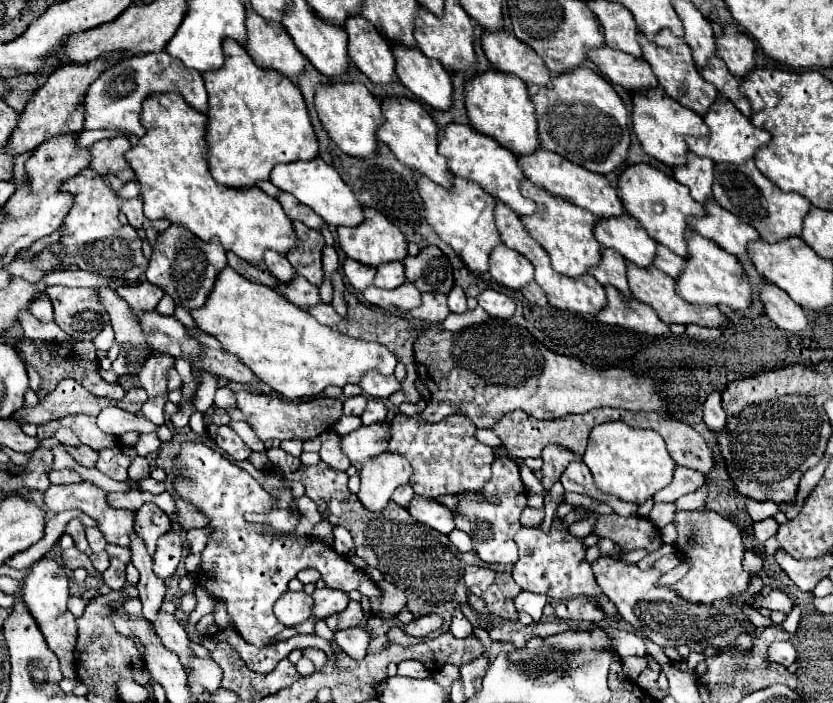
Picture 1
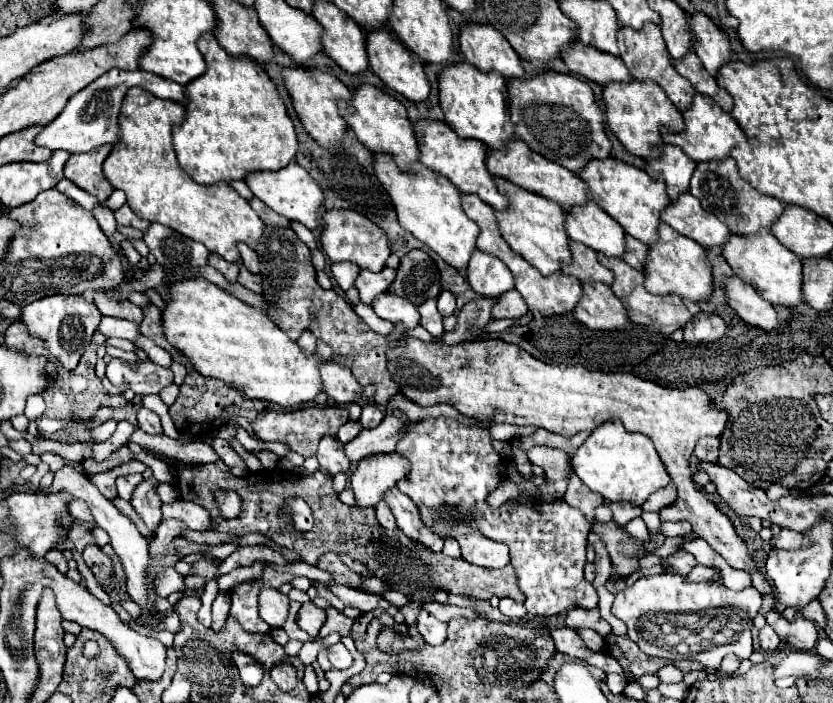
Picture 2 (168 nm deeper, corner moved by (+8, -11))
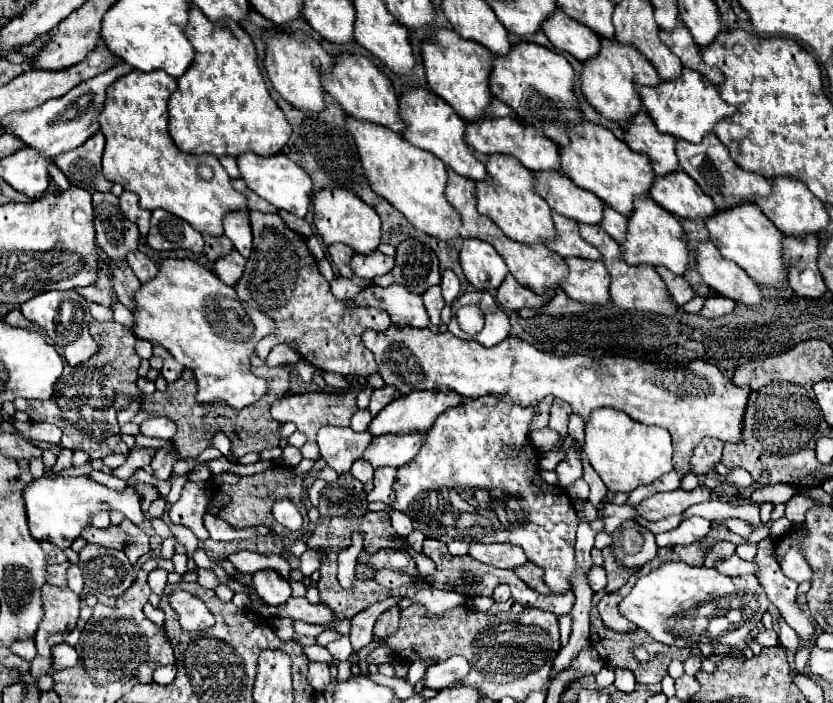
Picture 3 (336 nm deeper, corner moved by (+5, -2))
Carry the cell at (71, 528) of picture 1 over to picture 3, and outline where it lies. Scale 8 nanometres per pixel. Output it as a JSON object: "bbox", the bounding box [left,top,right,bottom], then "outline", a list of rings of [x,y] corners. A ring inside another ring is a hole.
{"bbox":[83,525,131,551],"outline":[[[109,525],[107,529],[89,527],[89,529],[85,529],[83,539],[89,541],[89,543],[97,543],[97,545],[103,545],[103,547],[109,547],[109,549],[119,549],[119,551],[125,549],[125,545],[131,543],[131,539],[125,535],[125,531],[117,525]]]}

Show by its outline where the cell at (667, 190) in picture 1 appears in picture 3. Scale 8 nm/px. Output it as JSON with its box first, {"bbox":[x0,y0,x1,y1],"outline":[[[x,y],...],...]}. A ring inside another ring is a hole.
{"bbox":[559,119,655,217],"outline":[[[585,119],[579,125],[567,129],[567,135],[571,135],[571,143],[563,145],[563,149],[559,149],[563,173],[577,187],[595,193],[621,215],[631,217],[633,199],[639,195],[647,195],[649,187],[653,183],[653,177],[655,177],[649,159],[643,157],[641,153],[629,149],[625,141],[617,139],[603,125],[595,125]]]}

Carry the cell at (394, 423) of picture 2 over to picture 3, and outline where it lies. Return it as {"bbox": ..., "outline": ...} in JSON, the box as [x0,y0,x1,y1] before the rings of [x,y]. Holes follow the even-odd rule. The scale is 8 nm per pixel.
{"bbox":[369,389,463,437],"outline":[[[451,389],[415,391],[409,393],[409,397],[399,397],[387,405],[369,425],[369,433],[377,437],[383,433],[429,431],[441,413],[461,403],[463,397],[451,393]]]}

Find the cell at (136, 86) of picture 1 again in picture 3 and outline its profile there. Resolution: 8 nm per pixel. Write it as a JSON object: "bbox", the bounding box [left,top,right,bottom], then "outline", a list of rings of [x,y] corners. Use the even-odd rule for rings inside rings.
{"bbox":[1,63,133,157],"outline":[[[121,63],[89,81],[83,81],[79,83],[77,87],[73,87],[69,93],[65,93],[63,97],[57,97],[53,101],[47,101],[43,103],[41,107],[37,109],[31,109],[31,111],[15,111],[15,113],[9,113],[9,117],[3,117],[5,121],[1,123],[3,131],[13,135],[13,137],[19,137],[27,147],[35,149],[37,153],[43,153],[43,157],[57,157],[65,151],[71,151],[79,145],[83,145],[91,133],[97,133],[99,131],[99,123],[95,121],[95,117],[101,113],[103,109],[103,99],[105,99],[105,91],[107,87],[121,75],[129,73],[133,67],[127,65],[127,63]]]}

